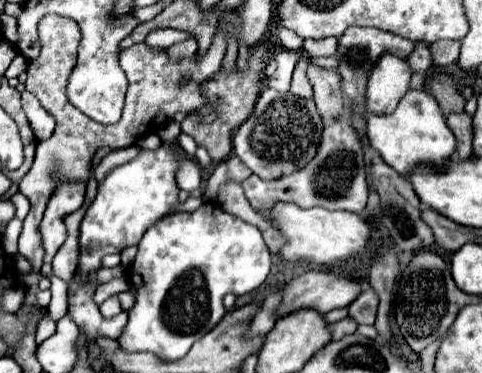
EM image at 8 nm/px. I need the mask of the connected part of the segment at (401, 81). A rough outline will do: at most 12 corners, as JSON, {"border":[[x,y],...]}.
{"border":[[383,55],[367,79],[365,113],[393,113],[411,69]]}

